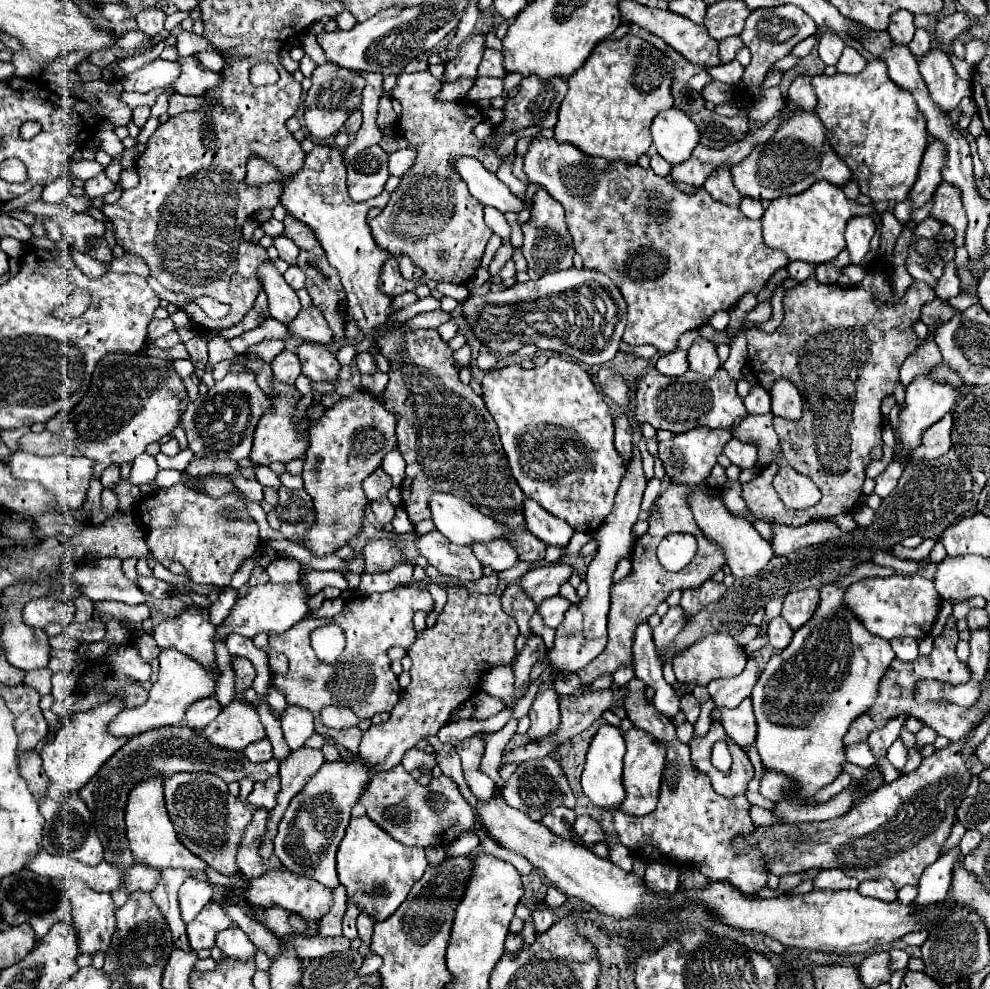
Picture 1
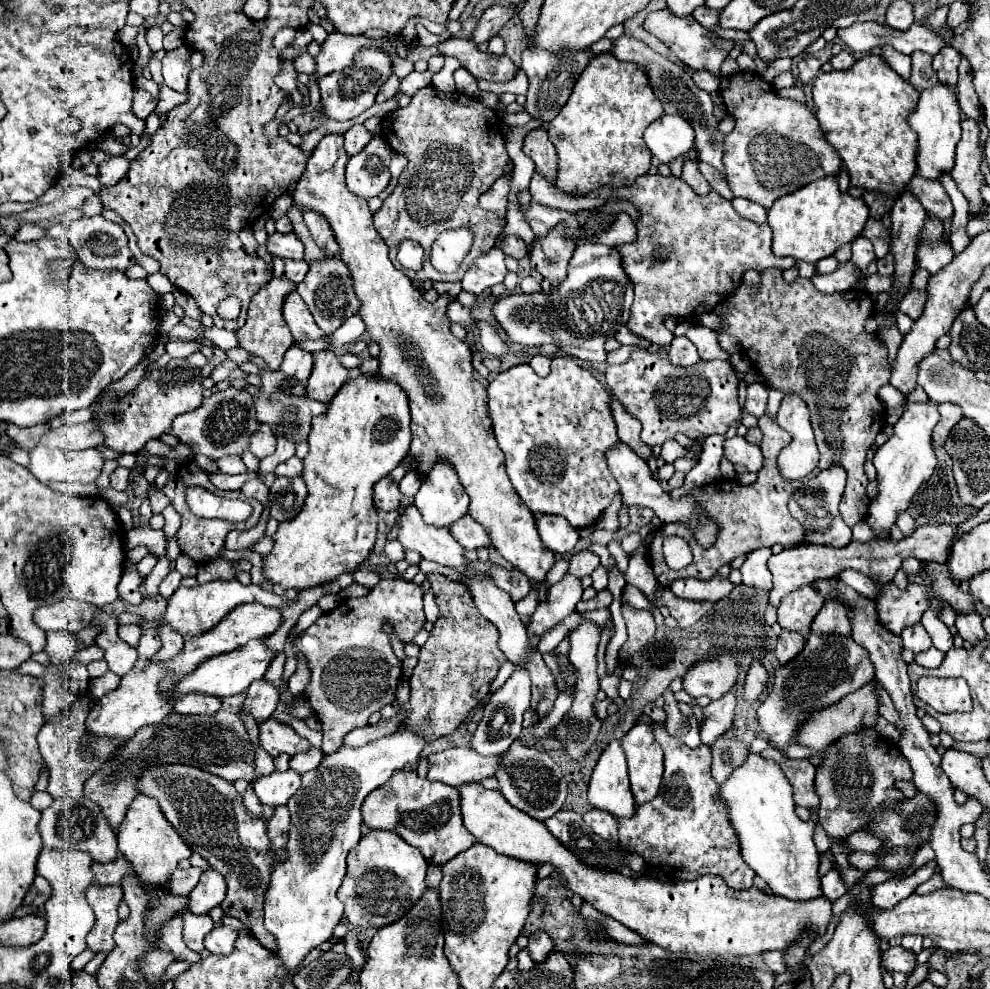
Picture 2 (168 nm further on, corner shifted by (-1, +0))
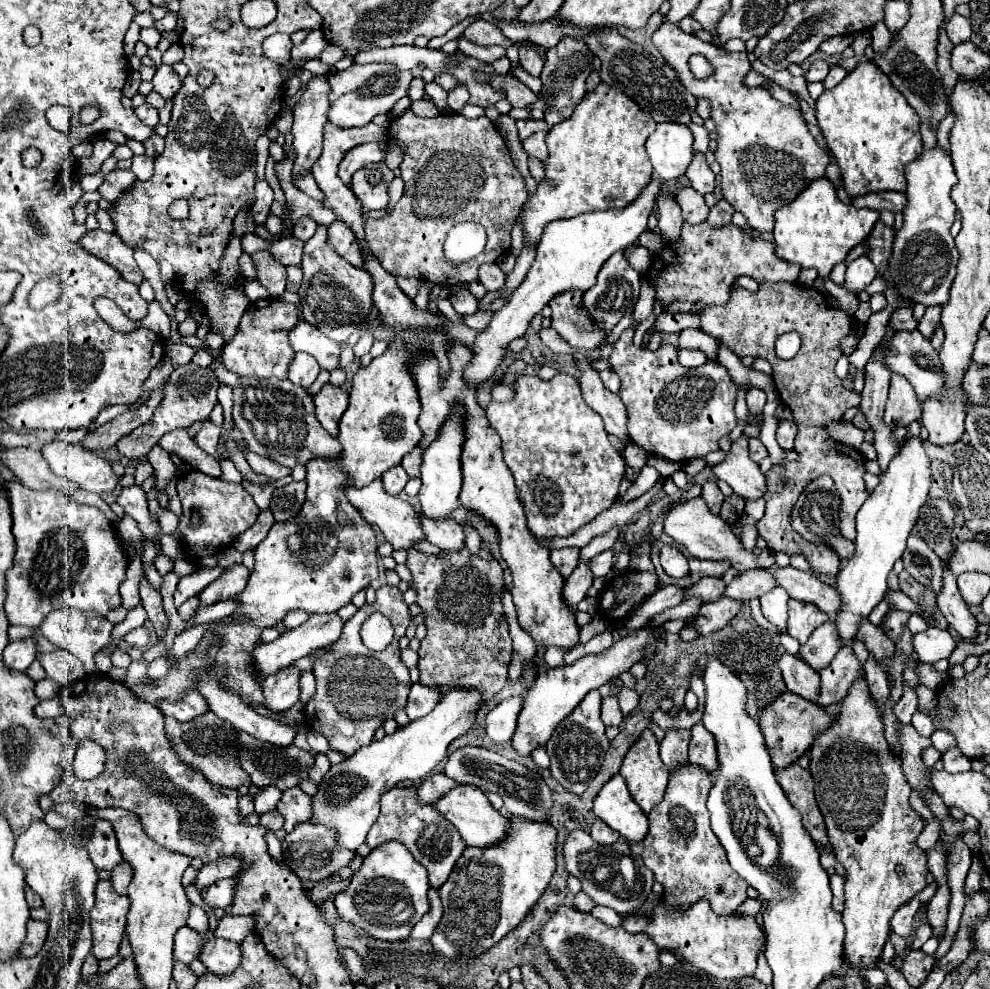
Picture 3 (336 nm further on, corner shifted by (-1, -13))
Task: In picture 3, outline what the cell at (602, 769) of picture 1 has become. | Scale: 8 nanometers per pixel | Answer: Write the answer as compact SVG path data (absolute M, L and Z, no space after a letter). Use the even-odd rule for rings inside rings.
M616 774L596 796L594 814L628 842L640 842L648 834L648 818L632 800L620 774Z

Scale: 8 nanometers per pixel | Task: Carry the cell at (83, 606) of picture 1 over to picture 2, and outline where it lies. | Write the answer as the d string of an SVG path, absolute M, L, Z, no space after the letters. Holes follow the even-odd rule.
M100 611L96 613L96 621L92 621L92 625L102 625L102 633L96 637L96 645L104 649L104 659L108 661L110 671L120 677L130 673L138 659L138 653L134 647L130 647L118 637L118 623L114 623L114 619L108 613Z

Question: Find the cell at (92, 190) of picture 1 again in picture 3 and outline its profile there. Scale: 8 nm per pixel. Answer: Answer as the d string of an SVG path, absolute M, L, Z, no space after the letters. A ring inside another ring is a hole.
M116 168L116 170L112 170L112 172L108 172L104 176L104 182L98 188L98 192L106 200L116 200L122 194L122 190L128 188L128 186L132 186L134 182L136 182L136 176L134 176L132 170L120 170L120 168Z

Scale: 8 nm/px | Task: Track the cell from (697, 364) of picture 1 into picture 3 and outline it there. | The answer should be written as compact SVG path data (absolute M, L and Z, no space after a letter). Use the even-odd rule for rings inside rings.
M688 328L688 330L680 332L678 348L696 348L696 350L706 352L708 360L716 360L718 342L710 334L704 334L704 330L700 330L700 328Z

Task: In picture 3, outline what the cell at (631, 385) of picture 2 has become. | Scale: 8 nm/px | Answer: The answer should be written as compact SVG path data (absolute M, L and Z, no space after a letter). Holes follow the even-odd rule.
M632 322L632 326L622 332L618 342L614 344L614 352L610 354L612 370L620 376L620 382L622 382L618 396L628 410L630 440L634 444L638 444L640 448L644 448L648 454L662 456L662 458L668 458L674 462L688 462L692 458L702 458L708 452L718 450L718 440L722 436L728 436L738 424L738 420L734 416L736 386L730 380L726 368L720 366L718 362L706 362L704 366L698 366L696 370L688 370L688 368L680 366L678 356L674 354L674 350L678 350L678 348L672 344L666 344L666 342L660 342L658 350L654 350L654 352L636 348L632 344L636 326L638 326L638 322Z

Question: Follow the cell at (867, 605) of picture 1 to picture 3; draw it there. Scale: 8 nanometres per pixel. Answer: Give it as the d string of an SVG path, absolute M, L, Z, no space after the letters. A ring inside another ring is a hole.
M828 620L812 632L808 642L800 646L798 654L800 654L800 658L804 658L804 662L808 662L808 666L812 666L816 672L820 672L824 666L828 666L832 662L832 658L836 656L838 650L840 650L840 644L838 644L838 636L836 636L836 626Z

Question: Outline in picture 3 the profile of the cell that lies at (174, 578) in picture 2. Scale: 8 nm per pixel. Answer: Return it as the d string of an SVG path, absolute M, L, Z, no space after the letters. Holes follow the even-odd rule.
M220 566L216 568L206 568L206 570L196 570L194 574L188 574L184 576L180 582L178 582L178 588L176 588L176 594L174 594L174 602L176 606L180 606L182 602L186 602L188 598L192 596L198 596L210 582L214 582L224 570Z

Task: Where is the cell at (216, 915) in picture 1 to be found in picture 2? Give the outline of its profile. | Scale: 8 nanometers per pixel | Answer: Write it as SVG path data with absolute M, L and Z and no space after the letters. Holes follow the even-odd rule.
M184 913L184 943L196 951L202 953L204 951L204 937L212 931L214 921L208 915L192 915L192 913Z

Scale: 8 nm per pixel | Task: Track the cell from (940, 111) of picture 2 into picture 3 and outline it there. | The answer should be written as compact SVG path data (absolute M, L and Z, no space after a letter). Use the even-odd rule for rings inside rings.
M940 148L924 150L922 156L906 166L906 208L902 228L894 234L892 256L884 272L888 288L898 292L910 302L924 306L944 306L948 302L948 290L956 276L958 250L950 228L956 220L956 206L950 198L952 186L958 182L952 160Z

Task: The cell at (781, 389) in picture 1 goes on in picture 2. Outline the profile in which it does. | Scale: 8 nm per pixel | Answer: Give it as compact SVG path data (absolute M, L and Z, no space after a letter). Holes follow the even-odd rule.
M786 393L778 415L778 425L792 435L790 445L780 452L777 463L782 475L788 480L802 479L816 469L818 449L810 425L808 407L796 393Z

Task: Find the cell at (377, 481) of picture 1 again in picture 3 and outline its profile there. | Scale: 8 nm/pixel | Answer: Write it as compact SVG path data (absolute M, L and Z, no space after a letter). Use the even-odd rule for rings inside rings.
M416 446L410 454L406 454L406 456L402 458L402 466L406 468L408 476L414 476L414 478L420 476L420 456L422 456L422 448Z

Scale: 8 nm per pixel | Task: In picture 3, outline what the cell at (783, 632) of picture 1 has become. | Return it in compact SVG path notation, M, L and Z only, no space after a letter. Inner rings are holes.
M784 654L780 660L780 670L786 682L786 688L806 700L816 702L820 690L820 676L804 660L792 654Z

